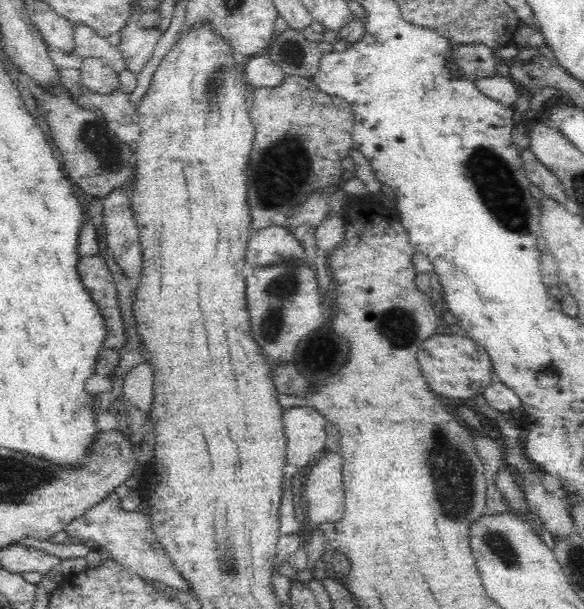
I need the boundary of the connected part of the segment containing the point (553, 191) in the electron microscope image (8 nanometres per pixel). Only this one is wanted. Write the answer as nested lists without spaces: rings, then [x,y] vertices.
[[[529,148],[522,150],[521,160],[523,160],[523,169],[527,179],[541,189],[547,198],[564,206],[567,197],[556,175],[553,175]]]

